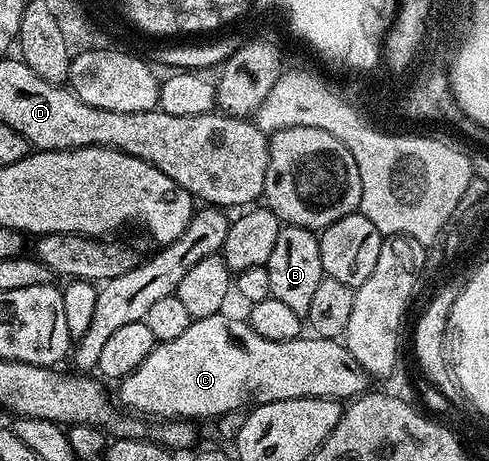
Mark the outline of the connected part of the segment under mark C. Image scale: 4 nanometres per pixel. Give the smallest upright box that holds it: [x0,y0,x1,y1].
[116,313,367,421]

